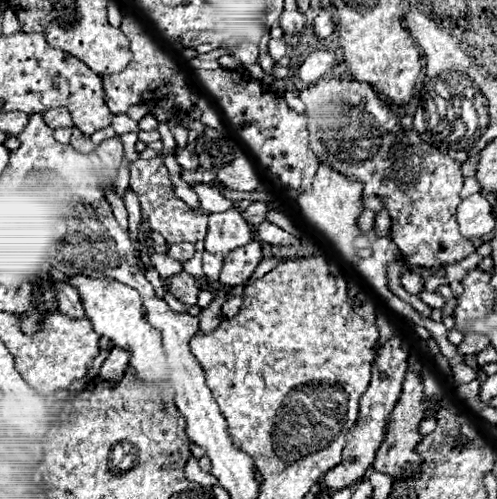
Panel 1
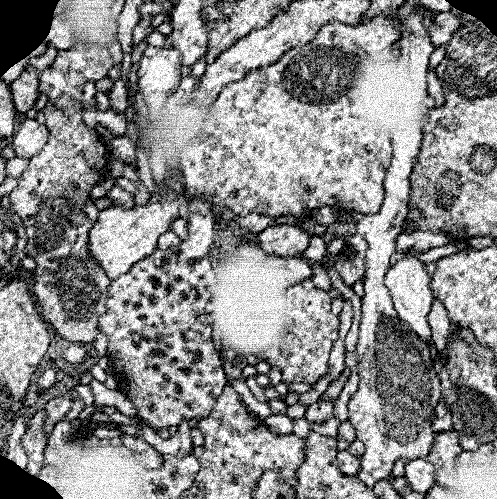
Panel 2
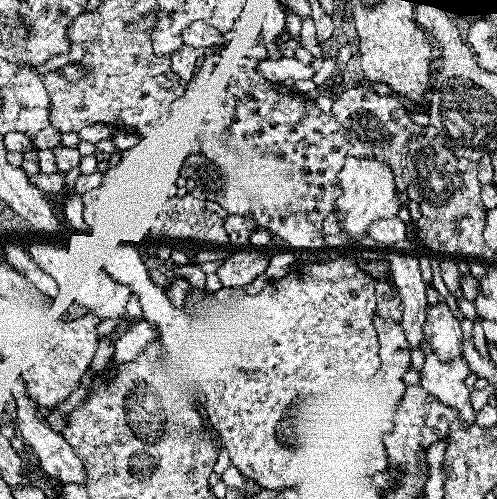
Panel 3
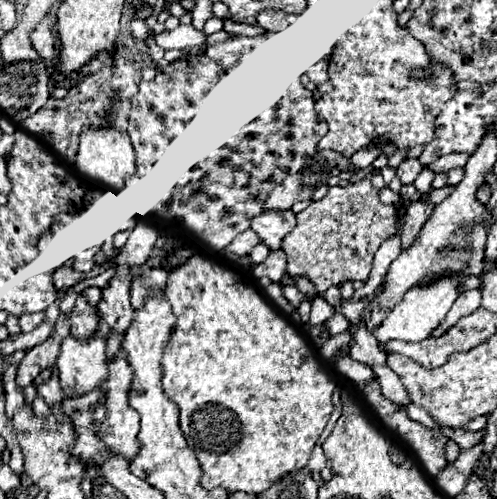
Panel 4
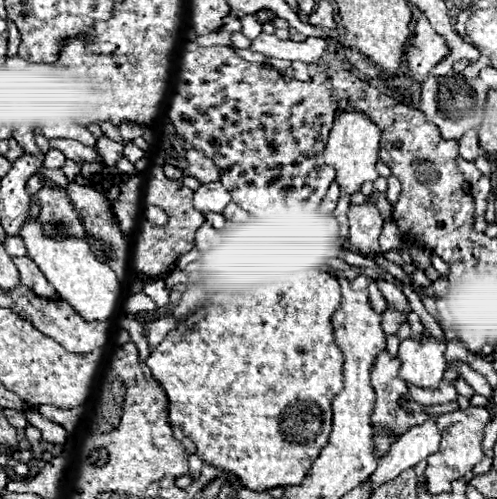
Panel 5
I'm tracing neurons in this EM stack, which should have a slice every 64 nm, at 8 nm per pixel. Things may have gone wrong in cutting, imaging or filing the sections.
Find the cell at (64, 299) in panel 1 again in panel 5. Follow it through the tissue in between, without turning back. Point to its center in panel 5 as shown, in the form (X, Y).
(30, 273)

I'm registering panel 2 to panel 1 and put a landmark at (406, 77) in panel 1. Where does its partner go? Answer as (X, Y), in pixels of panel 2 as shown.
(7, 294)

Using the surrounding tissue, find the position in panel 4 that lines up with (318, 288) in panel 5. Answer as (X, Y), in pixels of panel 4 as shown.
(193, 285)

